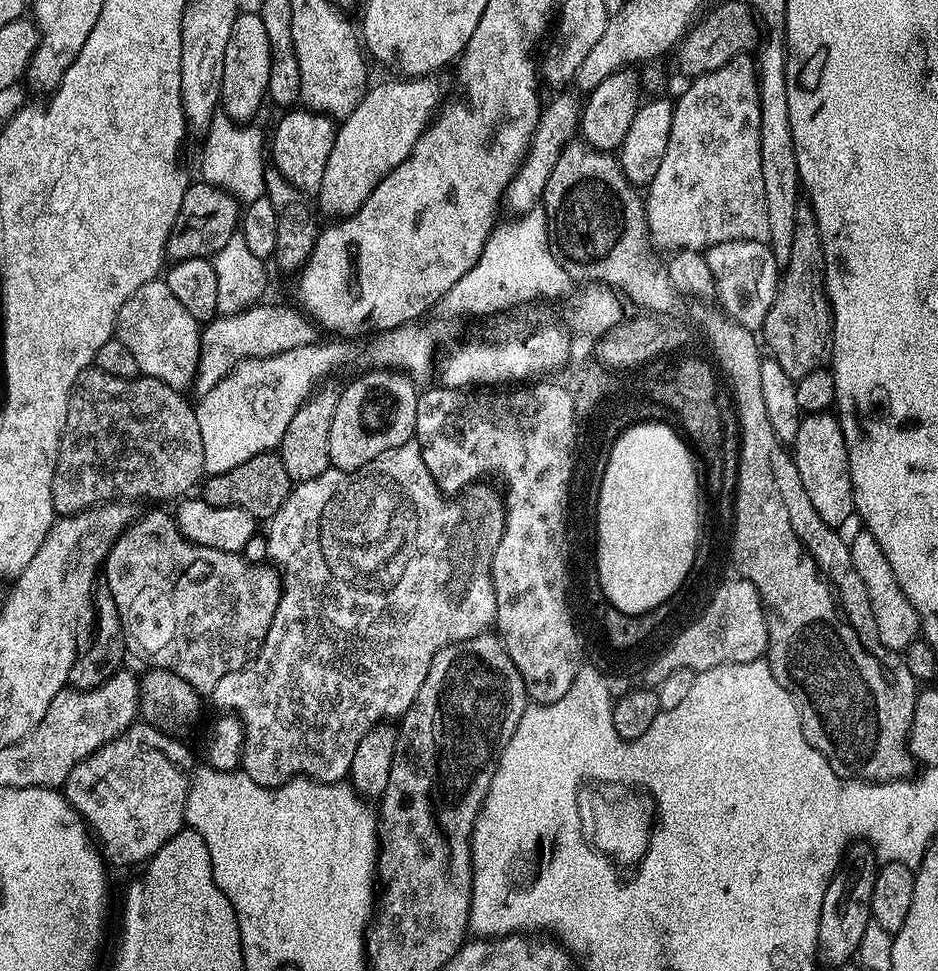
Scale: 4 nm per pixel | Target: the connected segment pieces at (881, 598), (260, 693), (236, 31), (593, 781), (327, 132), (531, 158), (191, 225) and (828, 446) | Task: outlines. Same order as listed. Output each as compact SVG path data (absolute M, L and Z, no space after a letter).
M867 530L860 532L850 546L850 558L854 562L854 570L858 570L858 578L862 578L862 586L866 586L866 594L874 610L874 626L878 626L878 638L882 646L891 652L903 653L910 642L921 635L920 619L914 606L910 606L910 598L902 594L902 586L898 586L898 578L894 578L894 570L890 570L890 562L886 554L882 554L882 546L878 546L878 538L874 538L874 534Z
M411 439L394 450L386 450L386 454L352 472L330 466L318 478L310 478L310 482L293 487L284 505L266 524L268 554L282 577L282 591L264 645L239 672L226 674L226 678L222 678L210 694L210 700L224 708L220 710L234 714L243 725L244 748L240 763L244 775L254 778L254 782L263 788L280 788L287 780L302 775L326 784L341 783L352 771L358 742L362 742L362 738L366 738L366 734L377 724L391 721L391 716L403 717L414 698L418 698L418 690L422 690L422 682L426 682L426 670L430 670L434 654L446 646L457 644L459 640L469 640L489 631L496 619L492 555L504 536L504 502L499 491L496 493L486 485L477 482L465 488L459 498L449 498L436 485L430 470L426 470L420 446L415 439Z
M241 11L230 30L230 42L226 42L226 58L222 70L220 102L222 111L235 122L252 122L266 104L270 82L270 38L266 38L266 26L255 12Z
M586 778L581 790L575 794L575 804L585 817L595 816L590 838L596 850L604 853L617 865L634 866L648 849L654 824L654 805L652 797L647 794L625 792L626 785L619 778Z
M303 106L285 112L288 113L277 122L272 136L270 132L271 163L284 175L286 182L298 186L298 190L309 194L319 193L330 150L334 150L337 125L332 117L324 116L321 112L310 112Z
M558 96L549 104L547 101L543 105L540 121L534 130L532 141L528 144L528 152L504 192L502 204L505 209L509 208L512 214L523 214L541 201L546 190L546 182L550 182L550 173L558 163L558 154L562 154L562 150L573 143L574 137L580 131L581 111L581 101L576 101L572 96Z
M189 183L178 210L178 218L170 230L166 253L169 261L211 258L218 250L222 250L222 246L226 246L226 242L230 242L232 236L237 235L242 215L240 200L212 184L197 183Z
M831 411L805 415L798 426L796 443L791 445L790 451L798 466L802 486L806 486L806 495L810 497L814 510L818 510L818 518L831 528L839 529L856 507L843 423Z

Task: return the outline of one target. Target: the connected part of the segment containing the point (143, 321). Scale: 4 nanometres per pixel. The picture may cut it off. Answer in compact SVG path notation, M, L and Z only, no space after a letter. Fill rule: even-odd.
M157 278L134 290L130 299L120 307L114 336L122 342L122 346L130 349L130 354L134 354L143 375L153 376L171 388L184 390L196 379L201 331L201 321L196 320L194 314L189 314L174 294L170 294L167 282Z

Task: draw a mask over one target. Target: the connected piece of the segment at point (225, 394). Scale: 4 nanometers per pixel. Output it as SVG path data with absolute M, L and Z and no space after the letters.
M336 342L340 344L307 344L294 350L279 352L277 356L265 356L254 360L242 360L214 390L203 393L199 397L200 404L195 405L198 418L198 430L202 430L202 454L204 470L208 476L226 474L226 470L234 470L234 466L242 466L246 458L254 458L254 454L262 454L279 449L282 434L286 434L286 426L290 426L290 418L304 405L312 395L314 387L322 376L328 375L334 368L343 364L352 364L361 359L362 348L356 342Z

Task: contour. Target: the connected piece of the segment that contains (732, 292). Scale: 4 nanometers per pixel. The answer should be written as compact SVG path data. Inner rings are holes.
M763 240L718 242L707 249L706 255L710 274L716 283L714 296L720 299L723 311L742 326L753 330L763 329L766 314L770 314L770 306L774 306L782 271L771 247Z

